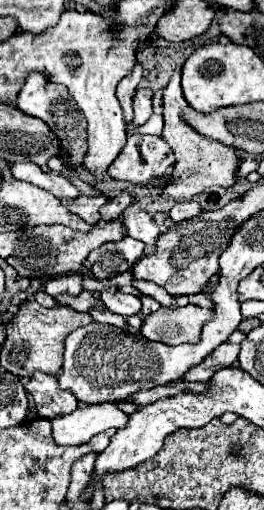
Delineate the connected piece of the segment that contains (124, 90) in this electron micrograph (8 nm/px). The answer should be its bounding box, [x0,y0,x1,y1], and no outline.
[118,64,142,128]

